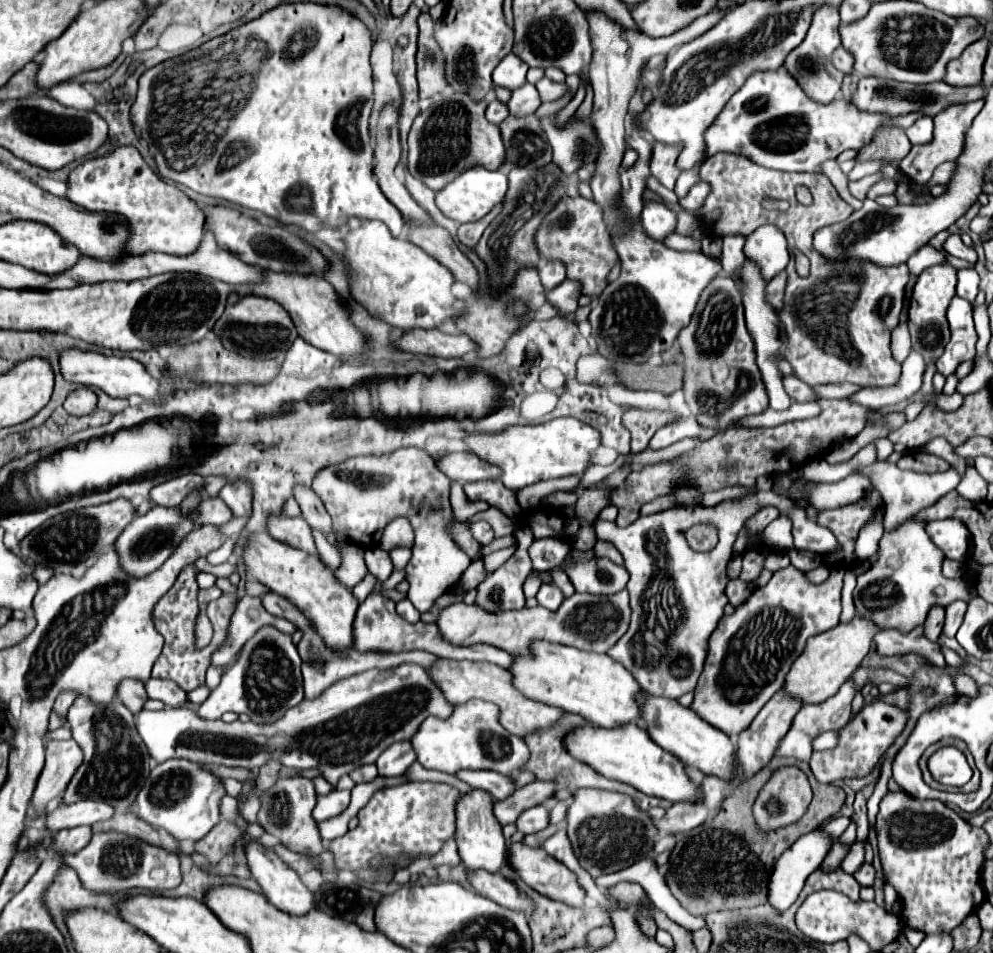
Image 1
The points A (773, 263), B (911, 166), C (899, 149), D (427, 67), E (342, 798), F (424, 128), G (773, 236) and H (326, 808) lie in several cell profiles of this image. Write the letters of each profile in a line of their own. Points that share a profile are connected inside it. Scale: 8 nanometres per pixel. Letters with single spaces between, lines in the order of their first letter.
A G
B
C
D
E H
F

